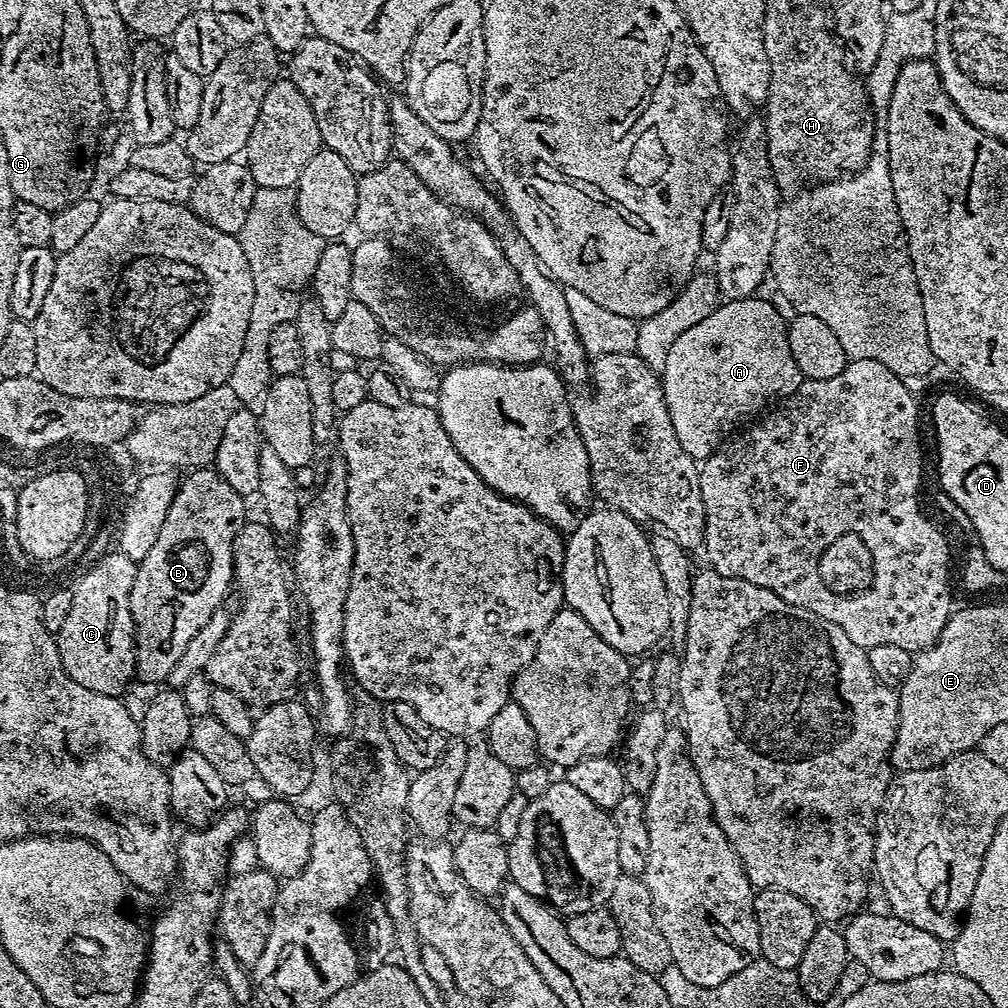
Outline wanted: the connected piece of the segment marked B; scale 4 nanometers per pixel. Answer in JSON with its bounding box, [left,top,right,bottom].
[128,467,245,681]

